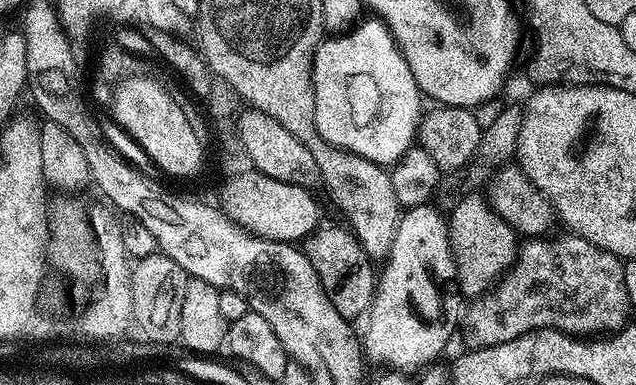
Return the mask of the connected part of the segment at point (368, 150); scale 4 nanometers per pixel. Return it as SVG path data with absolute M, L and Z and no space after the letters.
M364 18L346 33L324 38L315 50L315 63L311 67L311 79L315 82L315 124L321 138L332 146L380 165L394 165L416 142L425 114L425 96L419 90L402 49L396 46L390 28L381 18L371 18Z

